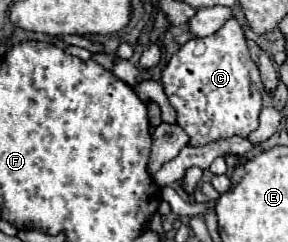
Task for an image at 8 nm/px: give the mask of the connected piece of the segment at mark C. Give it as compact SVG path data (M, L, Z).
M230 18L218 32L206 38L192 38L186 44L182 44L178 52L170 56L170 62L162 70L160 84L178 114L176 124L182 126L184 132L190 136L190 142L188 142L190 146L206 146L214 140L230 138L230 136L248 136L258 128L264 84L260 78L258 66L252 62L248 54L244 30L236 18Z

